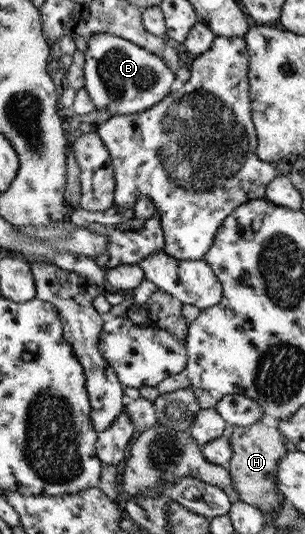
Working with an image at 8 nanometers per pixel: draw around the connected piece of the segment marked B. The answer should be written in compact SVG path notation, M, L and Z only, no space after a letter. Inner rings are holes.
M93 34L84 54L84 88L95 109L111 116L139 114L165 99L175 80L175 72L162 57L144 50L137 44L113 34Z

